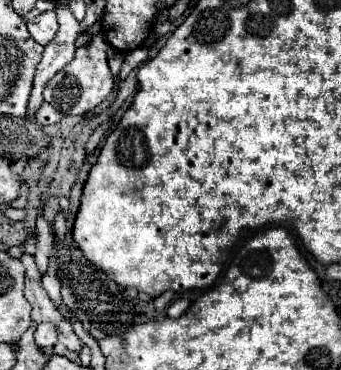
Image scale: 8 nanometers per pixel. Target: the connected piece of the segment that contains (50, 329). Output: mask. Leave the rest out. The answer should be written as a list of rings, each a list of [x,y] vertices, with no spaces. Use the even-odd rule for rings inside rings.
[[[40,323],[38,329],[36,329],[36,343],[44,349],[52,349],[58,341],[58,333],[54,329],[54,325],[50,323]]]

